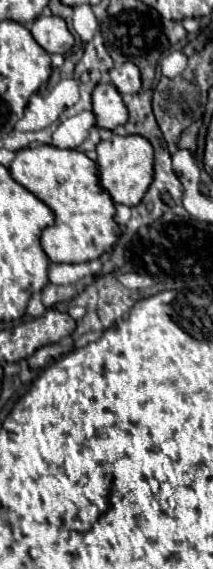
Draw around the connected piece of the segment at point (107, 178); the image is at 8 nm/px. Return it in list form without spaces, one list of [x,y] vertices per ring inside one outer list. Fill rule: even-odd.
[[[113,135],[111,141],[97,145],[97,175],[99,185],[111,195],[115,203],[135,207],[143,199],[145,191],[153,181],[153,147],[145,137],[139,135]]]

